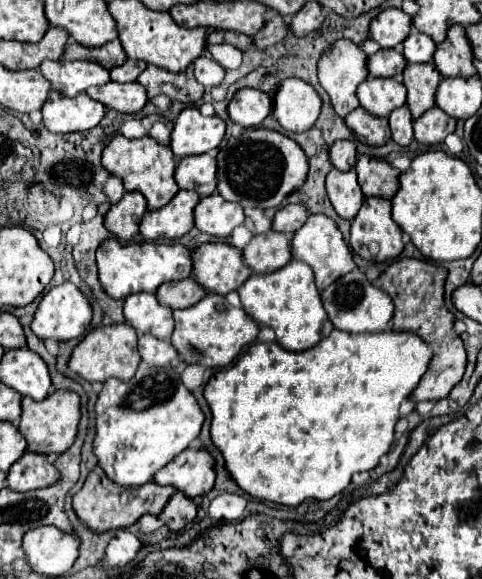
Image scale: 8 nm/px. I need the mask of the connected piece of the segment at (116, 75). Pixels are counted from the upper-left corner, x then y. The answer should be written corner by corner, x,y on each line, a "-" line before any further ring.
127,59
123,65
119,67
113,67
109,73
111,73
111,81
117,81
117,83
129,83
129,81
137,81
139,73
147,67
145,61
139,61
139,59

